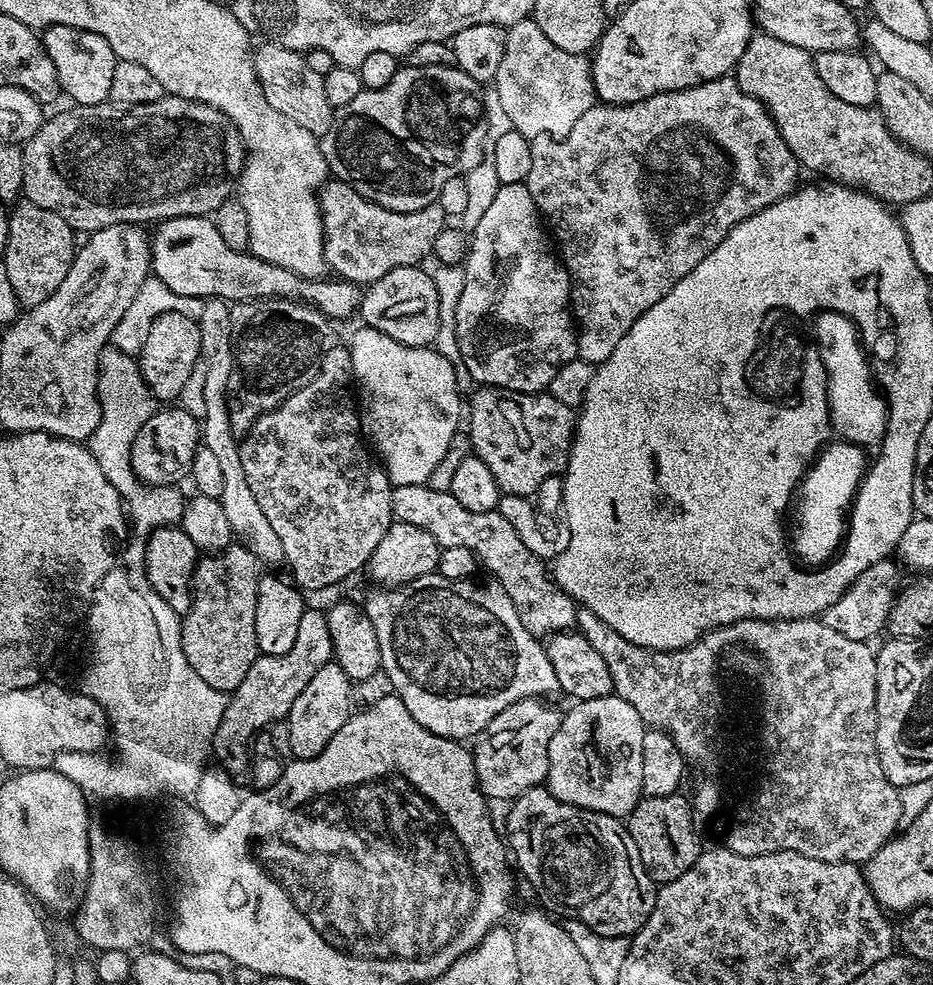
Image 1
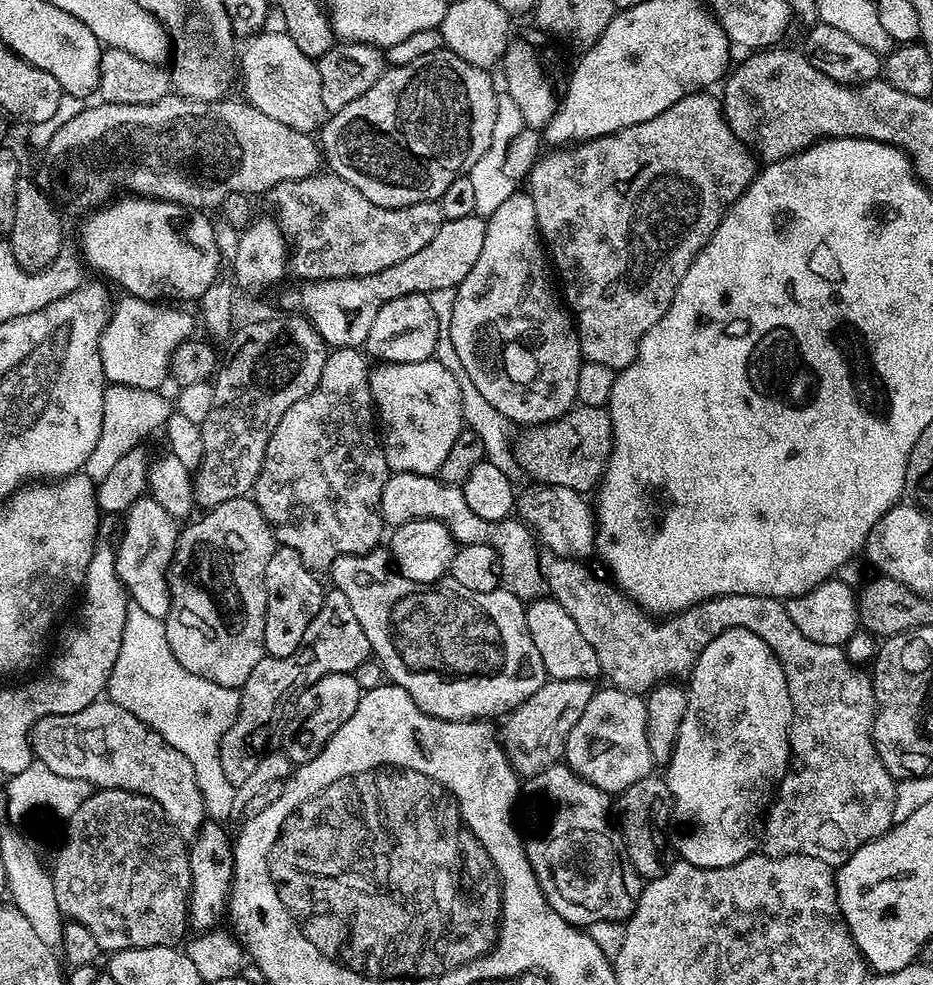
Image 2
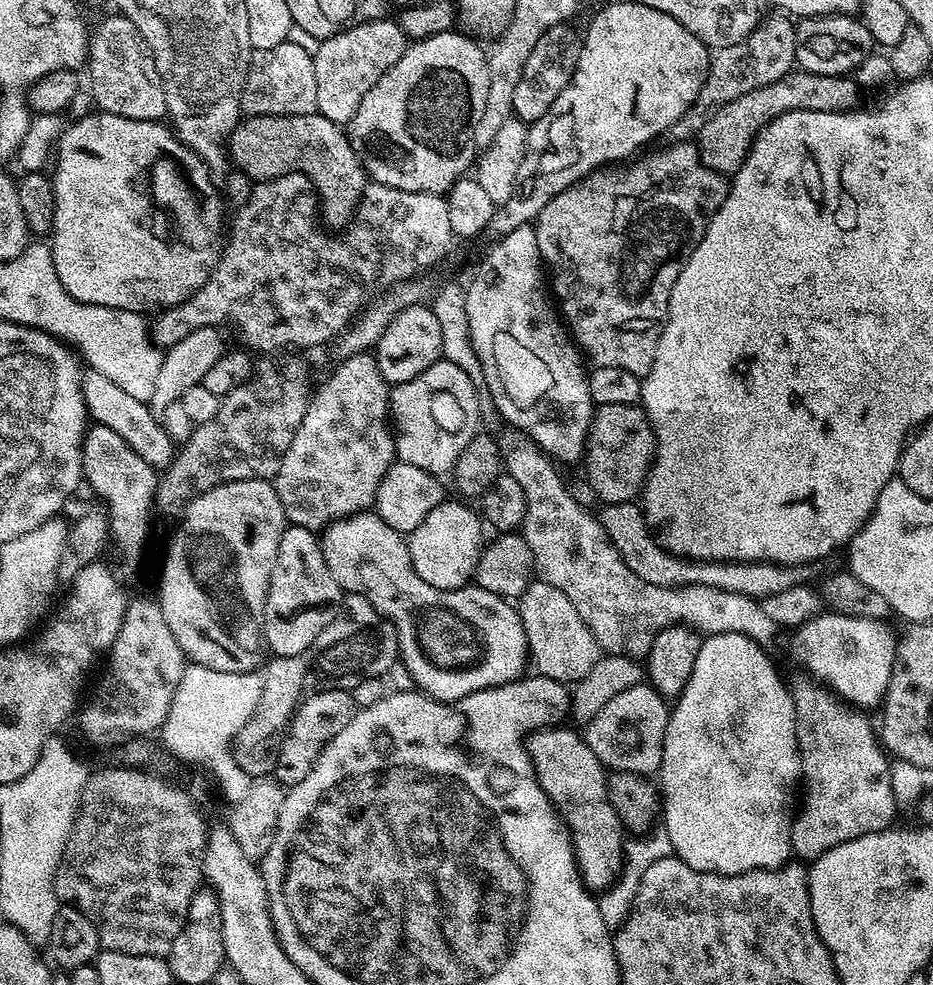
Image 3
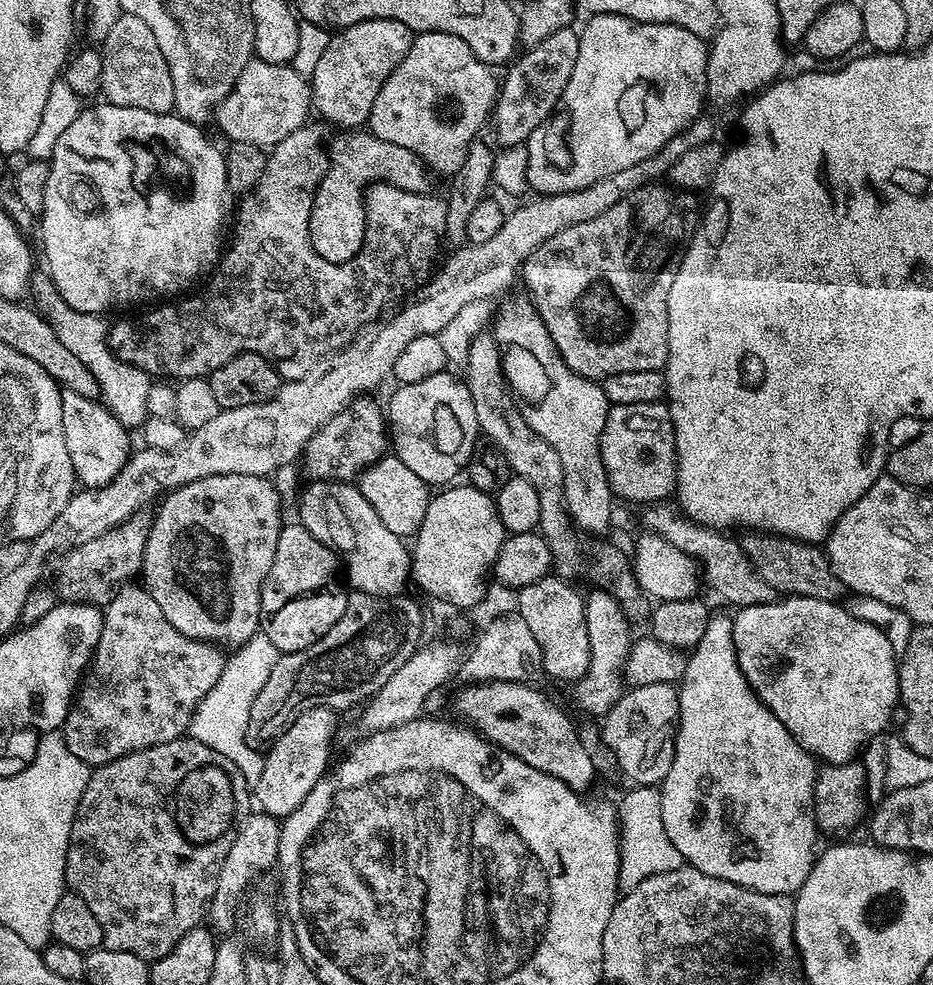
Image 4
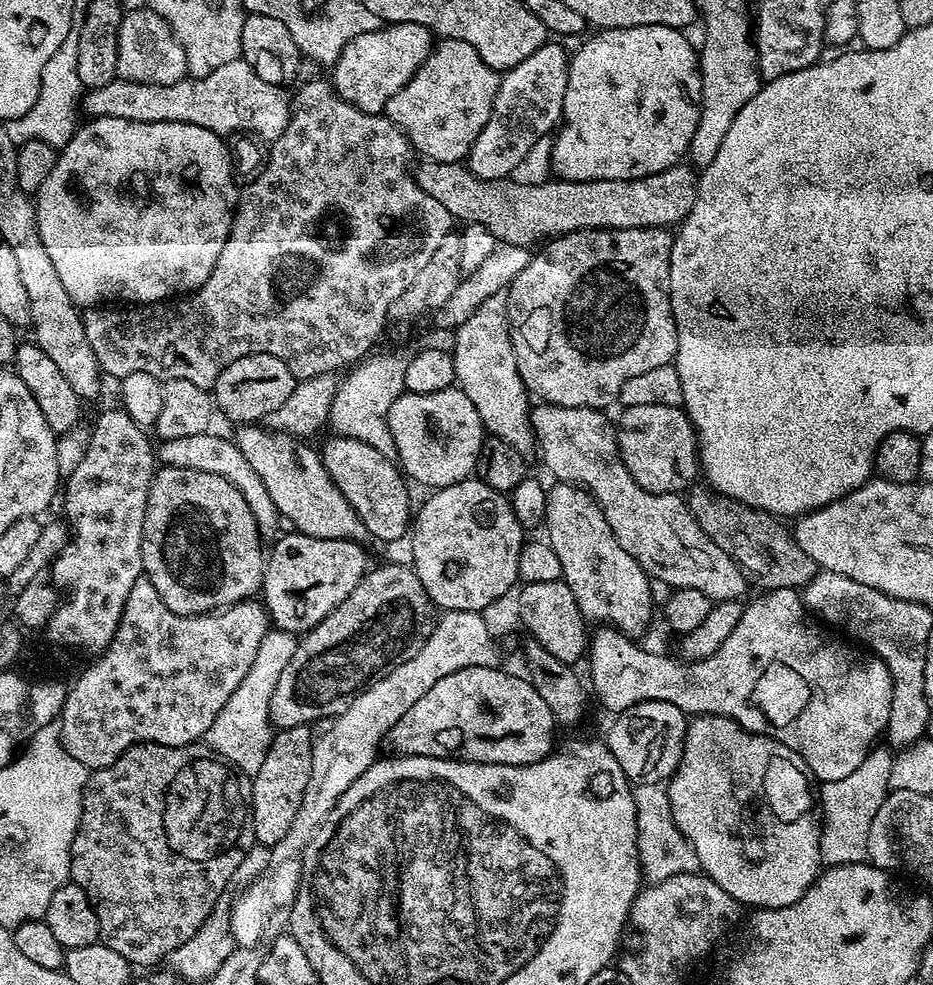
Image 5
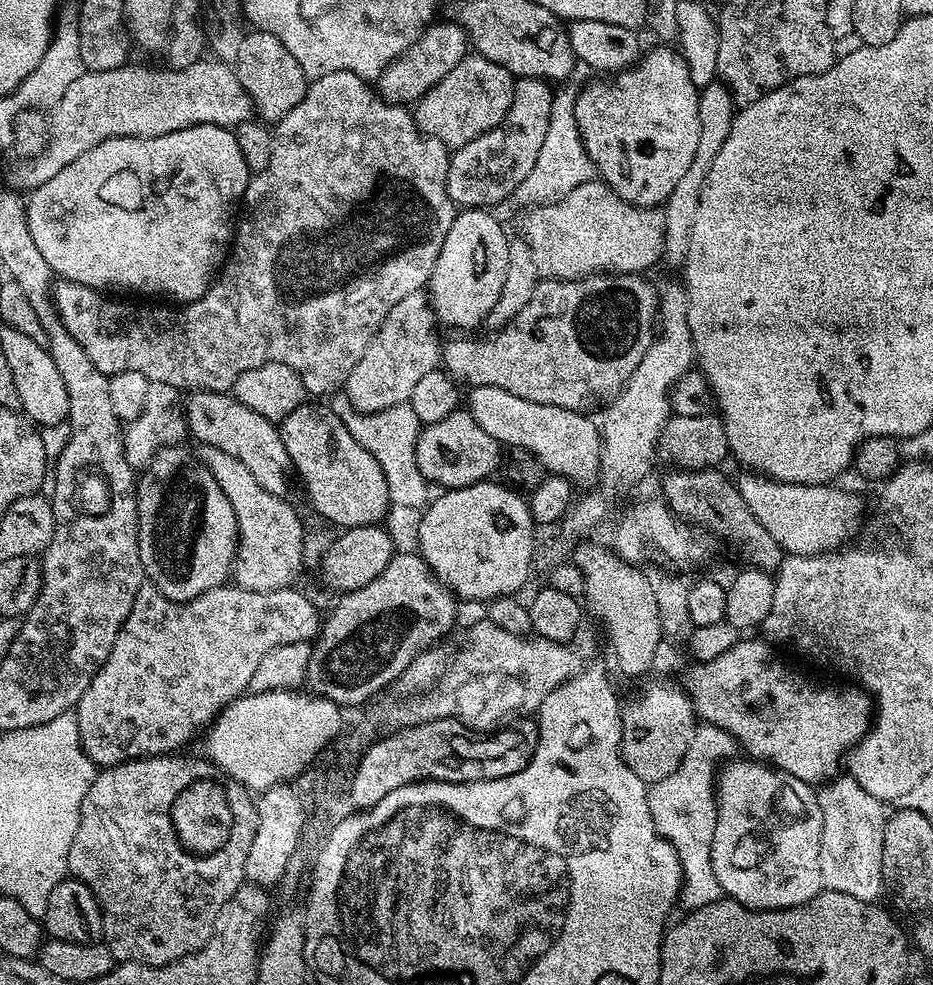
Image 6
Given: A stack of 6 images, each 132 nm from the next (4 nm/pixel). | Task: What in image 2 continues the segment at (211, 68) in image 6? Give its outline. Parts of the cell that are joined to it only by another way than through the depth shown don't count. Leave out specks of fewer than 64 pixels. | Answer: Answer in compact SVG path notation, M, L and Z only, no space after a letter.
M261 30L255 36L247 37L245 46L238 56L238 72L239 75L244 75L244 92L249 104L253 104L258 110L262 110L262 114L270 114L270 118L274 118L277 122L282 122L282 126L290 126L299 132L315 133L317 130L324 127L324 121L329 115L328 107L322 102L322 78L318 74L318 63L313 57L302 54L302 50L298 50L298 46L294 46L294 38L288 36L287 31L279 30L280 32L268 32L269 30Z

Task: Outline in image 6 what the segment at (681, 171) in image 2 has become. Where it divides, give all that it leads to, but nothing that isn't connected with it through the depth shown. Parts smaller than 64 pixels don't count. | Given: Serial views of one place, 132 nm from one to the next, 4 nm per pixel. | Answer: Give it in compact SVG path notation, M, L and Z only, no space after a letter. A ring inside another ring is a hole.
M597 274L595 276L583 276L580 280L541 279L537 283L530 302L526 302L526 306L522 306L522 310L518 310L518 314L513 320L509 324L505 324L503 328L493 335L496 336L493 340L484 340L481 344L476 340L452 340L449 344L447 341L442 348L443 371L461 385L468 384L467 386L472 388L498 386L498 390L510 390L510 394L514 394L518 398L526 398L530 402L538 402L539 404L584 410L587 409L587 404L592 404L595 400L611 402L626 386L626 382L632 377L634 370L638 370L638 362L642 362L646 350L650 350L654 339L654 325L658 320L658 288L657 285L652 285L647 280L648 278L644 274ZM607 292L621 292L622 295L628 296L628 304L616 304L613 306L612 312L616 316L607 316L600 304L588 304L588 300L594 299L595 296L604 296Z

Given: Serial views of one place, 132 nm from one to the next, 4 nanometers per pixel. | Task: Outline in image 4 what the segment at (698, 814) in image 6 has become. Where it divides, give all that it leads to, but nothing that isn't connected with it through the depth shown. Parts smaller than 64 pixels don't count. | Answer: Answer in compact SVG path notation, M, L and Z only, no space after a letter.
M632 786L618 800L618 823L620 826L620 861L618 862L618 886L620 892L634 890L638 882L646 882L656 872L678 870L685 867L682 854L670 842L666 825L662 823L660 793L652 786Z

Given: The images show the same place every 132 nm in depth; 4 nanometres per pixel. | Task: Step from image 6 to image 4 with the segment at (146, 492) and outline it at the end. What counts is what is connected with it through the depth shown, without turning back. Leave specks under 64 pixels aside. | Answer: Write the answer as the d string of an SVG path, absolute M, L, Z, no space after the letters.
M222 474L195 480L180 488L173 488L159 501L160 509L155 509L152 518L152 529L146 538L144 551L144 567L142 569L142 584L148 593L162 606L162 614L178 634L186 634L186 638L205 640L208 644L239 646L245 644L252 636L260 632L260 591L264 585L266 574L274 562L274 554L278 550L278 538L282 527L280 520L280 492L272 485L271 479L262 476L247 476L246 474Z

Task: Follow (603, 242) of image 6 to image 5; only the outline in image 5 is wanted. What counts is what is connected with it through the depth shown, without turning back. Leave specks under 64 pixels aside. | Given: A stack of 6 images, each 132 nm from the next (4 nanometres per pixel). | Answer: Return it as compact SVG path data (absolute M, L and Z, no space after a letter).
M427 158L414 172L416 185L442 202L457 221L486 226L502 244L528 248L535 240L585 232L591 228L668 228L679 226L698 198L700 177L691 163L681 162L653 176L637 180L562 180L549 178L543 184L519 185L511 178L483 180L457 162L441 164Z

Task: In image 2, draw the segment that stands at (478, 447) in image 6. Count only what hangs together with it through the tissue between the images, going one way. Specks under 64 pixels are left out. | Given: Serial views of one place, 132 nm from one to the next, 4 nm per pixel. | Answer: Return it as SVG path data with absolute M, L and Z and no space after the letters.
M435 358L422 362L402 362L401 364L377 363L369 371L372 402L382 425L382 440L386 445L386 462L392 472L409 472L423 476L436 476L445 460L454 438L465 431L463 418L462 385L456 381L457 373L447 368Z

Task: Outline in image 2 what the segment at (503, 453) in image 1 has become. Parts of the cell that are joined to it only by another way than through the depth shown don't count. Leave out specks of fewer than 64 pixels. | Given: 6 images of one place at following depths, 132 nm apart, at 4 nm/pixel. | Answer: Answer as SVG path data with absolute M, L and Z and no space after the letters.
M573 407L561 420L543 426L528 426L514 444L517 462L539 485L568 486L583 494L597 487L612 452L612 419L607 407Z

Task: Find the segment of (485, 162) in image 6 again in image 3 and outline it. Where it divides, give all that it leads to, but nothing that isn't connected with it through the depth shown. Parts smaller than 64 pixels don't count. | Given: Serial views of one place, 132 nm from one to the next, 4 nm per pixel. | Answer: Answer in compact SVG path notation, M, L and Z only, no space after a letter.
M571 23L550 26L538 42L534 42L534 50L530 50L530 58L526 58L526 66L522 66L518 86L514 86L514 102L512 116L529 126L542 118L554 106L554 98L568 88L570 78L578 66L578 58L582 47L582 36L572 29Z

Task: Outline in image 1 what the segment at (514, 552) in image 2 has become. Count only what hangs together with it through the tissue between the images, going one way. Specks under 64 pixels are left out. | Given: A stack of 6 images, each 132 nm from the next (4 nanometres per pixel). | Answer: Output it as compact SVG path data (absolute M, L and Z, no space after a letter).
M428 483L414 486L395 486L390 494L393 517L401 524L418 526L426 530L439 542L441 548L466 546L476 556L479 567L489 573L510 594L522 626L537 638L547 638L555 632L566 632L576 628L578 605L556 585L545 561L526 548L510 522L498 511L479 512L458 506L451 492L430 490Z

